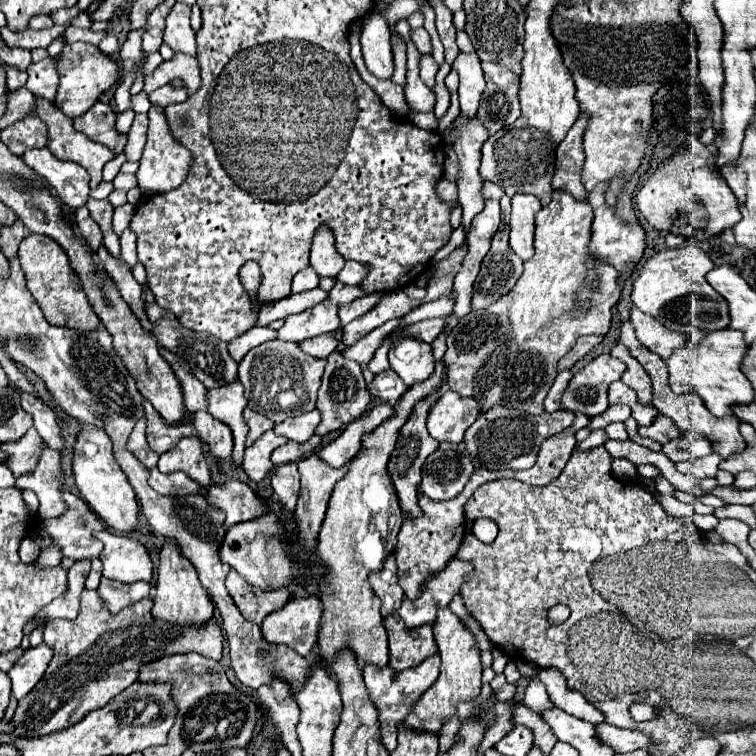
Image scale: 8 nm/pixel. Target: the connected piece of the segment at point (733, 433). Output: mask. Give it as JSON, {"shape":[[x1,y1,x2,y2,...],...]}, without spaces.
{"shape":[[622,322,620,326,620,342,628,348,628,352,642,364,642,368,648,372,648,376,652,378,652,396,654,396,654,406,668,418,674,420,674,424,682,430,682,432,688,432,688,430,694,430,694,432,700,432,704,436,708,436,708,440,712,440,712,448,716,454,720,454,722,458,728,458,736,452,742,452,746,448,746,440,742,438,738,426,740,426,740,420,736,416,724,416,724,418,716,418,708,412,708,408,704,406,704,402,700,400,700,396,696,394,680,394,676,396,670,386,668,386,668,370,664,368,664,360,660,356,656,356,654,352,648,352,648,348,644,348,638,340,636,340,636,334,634,334,634,328,630,322]]}

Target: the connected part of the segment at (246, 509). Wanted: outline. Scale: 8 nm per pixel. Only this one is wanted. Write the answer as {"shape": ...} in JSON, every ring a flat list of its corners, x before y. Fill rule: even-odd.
{"shape":[[228,480,210,486,206,492,206,500,212,506,224,510,228,526,254,520,268,512,268,502,262,500,248,484,238,480]]}

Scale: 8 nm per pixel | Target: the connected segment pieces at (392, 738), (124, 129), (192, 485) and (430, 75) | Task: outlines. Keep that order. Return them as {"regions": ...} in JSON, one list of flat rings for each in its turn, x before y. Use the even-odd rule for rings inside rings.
{"regions":[[[430,656,416,668,406,668,406,670,392,670,390,666,378,668,374,664,366,664,364,668,364,682,370,692,370,698,374,700,378,712,380,712,380,722,382,722,382,740,386,748,392,752,396,748,396,734,398,734,398,724,404,720,404,716,412,710,412,704,416,704,418,696,424,694,432,682,436,682,440,672,440,656]],[[134,110,118,112,116,118,118,118,118,120,116,120,116,128,118,128,118,132,128,134,128,128,130,128,130,124,132,124,132,120,134,120]],[[158,468,150,470,150,480,148,484,158,492,158,494,168,494,168,496,188,496,188,494,202,494,206,488,200,486,198,482,190,480,184,472,172,472,172,474,162,474]],[[422,56,420,60,420,78,428,88,434,88,434,76,438,72,438,64,432,56]]]}

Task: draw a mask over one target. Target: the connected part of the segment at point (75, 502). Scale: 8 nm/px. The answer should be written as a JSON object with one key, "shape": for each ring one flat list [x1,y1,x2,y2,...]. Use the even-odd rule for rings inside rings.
{"shape":[[64,490,64,500,68,504,68,512,56,520,40,520,40,526,56,544,60,544,64,556,74,560,92,560,100,556,102,544,94,538,94,534,104,530,104,522,80,496]]}

